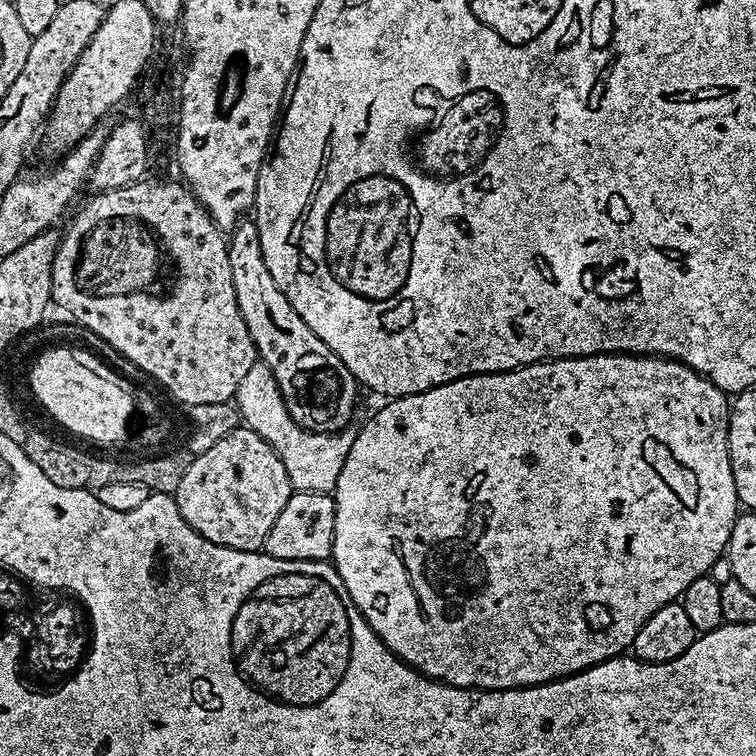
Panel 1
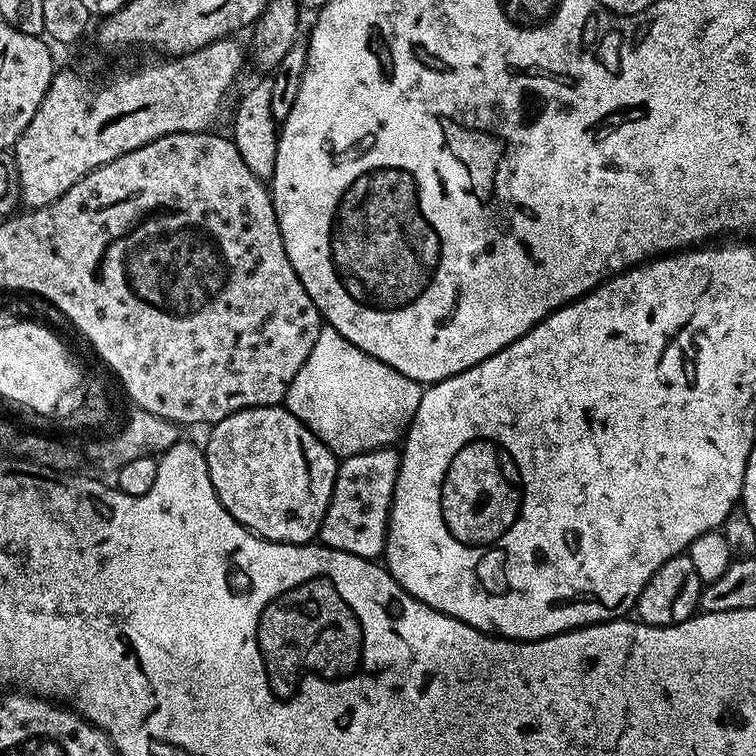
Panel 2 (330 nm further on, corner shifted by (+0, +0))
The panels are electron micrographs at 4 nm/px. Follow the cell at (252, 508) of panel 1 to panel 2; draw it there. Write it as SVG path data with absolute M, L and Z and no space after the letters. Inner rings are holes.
M273 406L270 408L247 408L241 412L230 414L218 423L211 425L208 444L203 445L206 466L210 470L210 482L214 482L214 494L218 494L218 502L226 506L228 513L243 526L249 528L255 536L264 540L272 540L276 544L310 544L319 537L322 518L326 518L326 510L330 506L330 498L336 481L338 458L308 429L301 420L294 418L287 407Z

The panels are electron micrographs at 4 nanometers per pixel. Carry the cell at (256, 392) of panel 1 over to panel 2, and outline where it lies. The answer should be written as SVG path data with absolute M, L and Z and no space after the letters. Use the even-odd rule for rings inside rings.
M324 326L318 334L318 342L314 342L314 350L310 350L310 358L302 362L302 370L298 370L294 382L290 382L286 407L337 458L343 458L395 445L405 435L406 425L414 418L423 393L421 384L406 378L406 374L398 374L394 366L386 366L386 362L378 362L378 358L358 350L358 346L342 338L338 330Z

